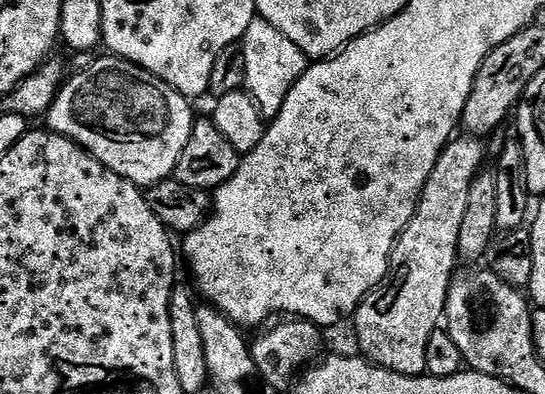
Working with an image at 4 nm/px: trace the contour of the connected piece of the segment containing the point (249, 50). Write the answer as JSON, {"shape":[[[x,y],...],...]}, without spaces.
{"shape":[[[254,17],[251,25],[247,25],[247,33],[240,41],[243,49],[243,58],[247,64],[247,77],[245,78],[244,90],[255,101],[255,105],[261,110],[261,118],[266,121],[272,121],[283,109],[283,101],[287,101],[287,93],[303,77],[303,73],[310,65],[310,58],[287,37],[287,33],[279,33],[275,25],[271,25],[267,20],[260,17]]]}

